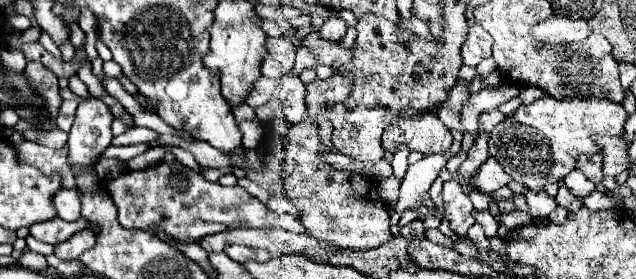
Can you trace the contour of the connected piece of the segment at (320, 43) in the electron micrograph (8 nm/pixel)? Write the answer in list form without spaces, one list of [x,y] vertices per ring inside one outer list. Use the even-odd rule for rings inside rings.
[[[312,32],[306,38],[302,38],[302,46],[308,48],[314,54],[314,58],[320,64],[326,64],[326,66],[330,66],[334,62],[348,64],[348,60],[352,60],[352,50],[350,48],[344,48],[338,42],[332,44],[328,40],[322,40],[318,32]]]

